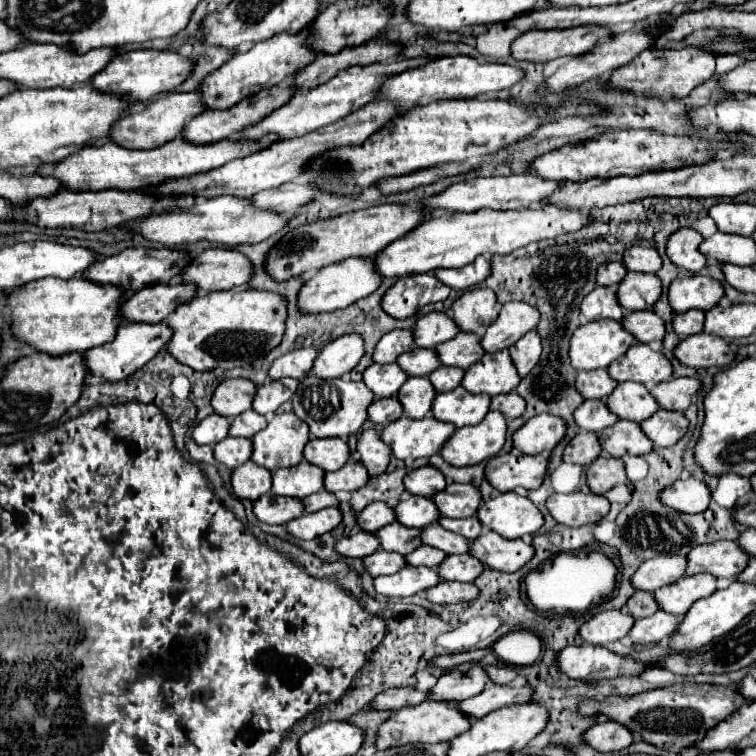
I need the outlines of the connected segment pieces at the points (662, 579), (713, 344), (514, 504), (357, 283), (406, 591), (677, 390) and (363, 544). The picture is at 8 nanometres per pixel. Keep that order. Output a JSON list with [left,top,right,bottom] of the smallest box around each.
[[631,555,687,593],[675,333,735,369],[477,491,543,539],[297,259,381,315],[373,567,439,597],[651,377,701,411],[335,531,379,559]]

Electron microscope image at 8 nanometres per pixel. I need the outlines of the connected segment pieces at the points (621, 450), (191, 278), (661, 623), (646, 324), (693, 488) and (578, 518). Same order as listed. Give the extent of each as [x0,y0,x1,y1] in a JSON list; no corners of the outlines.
[[599,421,653,457],[181,247,251,293],[629,611,679,645],[623,311,665,343],[659,477,711,513],[545,491,609,527]]

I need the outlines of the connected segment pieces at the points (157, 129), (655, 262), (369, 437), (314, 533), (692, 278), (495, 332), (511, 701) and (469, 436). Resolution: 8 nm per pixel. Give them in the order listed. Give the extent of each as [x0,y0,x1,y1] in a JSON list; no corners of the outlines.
[[109,93,207,149],[623,245,661,273],[357,429,391,477],[287,507,341,539],[669,275,723,313],[481,301,539,353],[457,685,533,721],[441,411,507,467]]

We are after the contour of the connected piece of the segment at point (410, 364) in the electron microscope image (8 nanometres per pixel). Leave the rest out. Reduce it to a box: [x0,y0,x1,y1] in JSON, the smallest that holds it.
[397,347,441,377]

